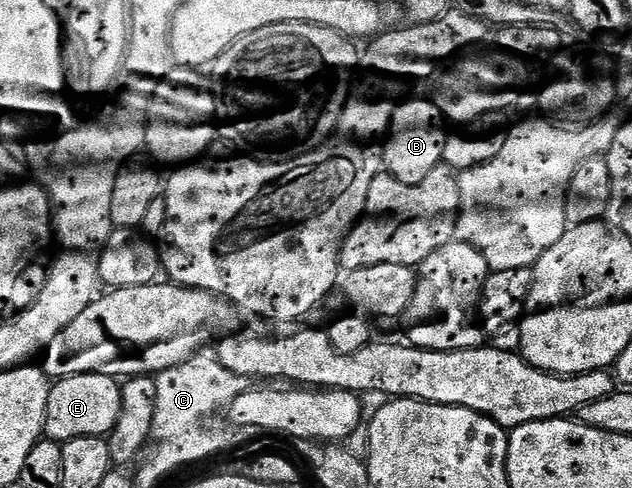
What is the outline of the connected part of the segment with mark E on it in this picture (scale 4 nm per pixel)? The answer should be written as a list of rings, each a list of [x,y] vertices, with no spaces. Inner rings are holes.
[[[85,373],[55,380],[46,404],[45,436],[65,443],[81,437],[106,437],[116,427],[121,413],[122,385],[108,375]]]

